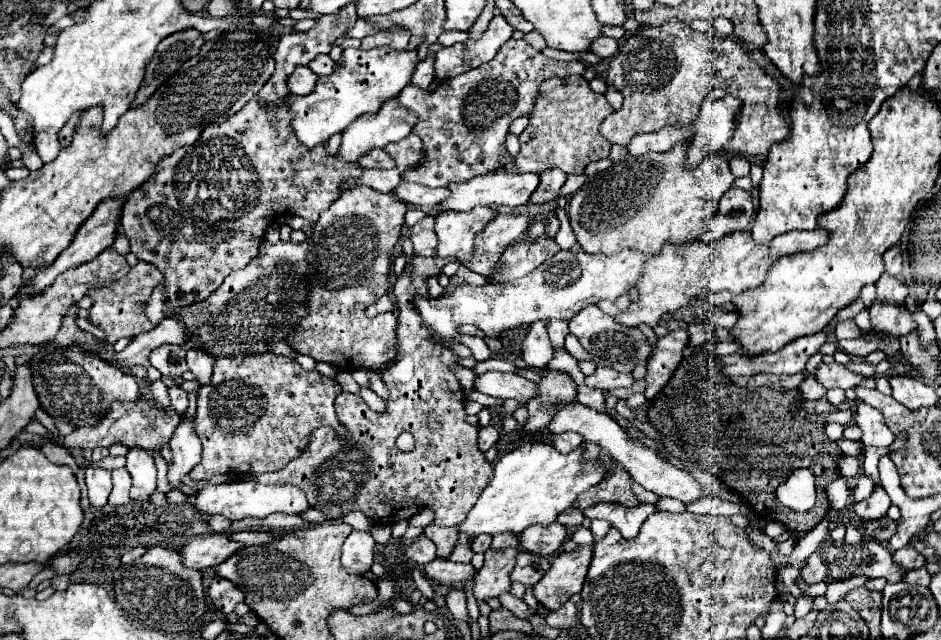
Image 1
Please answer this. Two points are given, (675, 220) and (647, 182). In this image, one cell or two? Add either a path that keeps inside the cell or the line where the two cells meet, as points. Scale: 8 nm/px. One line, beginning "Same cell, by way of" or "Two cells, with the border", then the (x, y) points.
Same cell, by way of (664, 203)

